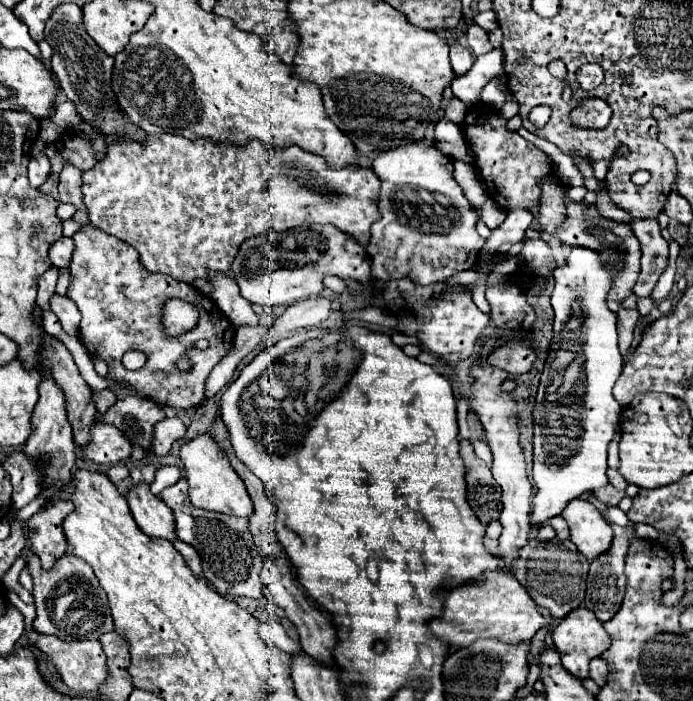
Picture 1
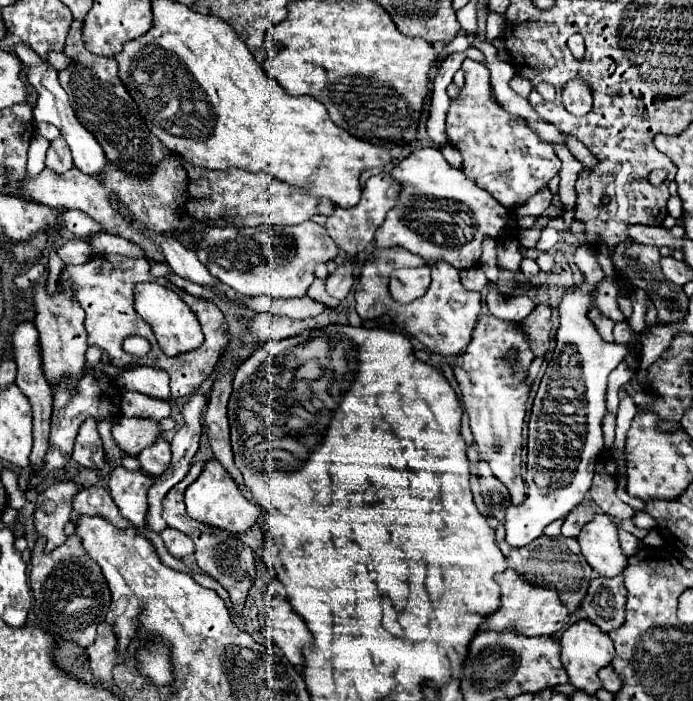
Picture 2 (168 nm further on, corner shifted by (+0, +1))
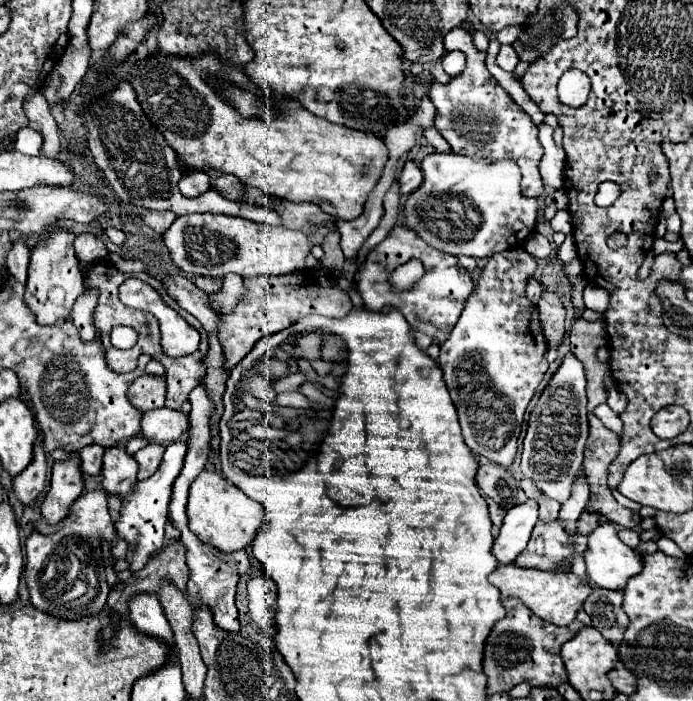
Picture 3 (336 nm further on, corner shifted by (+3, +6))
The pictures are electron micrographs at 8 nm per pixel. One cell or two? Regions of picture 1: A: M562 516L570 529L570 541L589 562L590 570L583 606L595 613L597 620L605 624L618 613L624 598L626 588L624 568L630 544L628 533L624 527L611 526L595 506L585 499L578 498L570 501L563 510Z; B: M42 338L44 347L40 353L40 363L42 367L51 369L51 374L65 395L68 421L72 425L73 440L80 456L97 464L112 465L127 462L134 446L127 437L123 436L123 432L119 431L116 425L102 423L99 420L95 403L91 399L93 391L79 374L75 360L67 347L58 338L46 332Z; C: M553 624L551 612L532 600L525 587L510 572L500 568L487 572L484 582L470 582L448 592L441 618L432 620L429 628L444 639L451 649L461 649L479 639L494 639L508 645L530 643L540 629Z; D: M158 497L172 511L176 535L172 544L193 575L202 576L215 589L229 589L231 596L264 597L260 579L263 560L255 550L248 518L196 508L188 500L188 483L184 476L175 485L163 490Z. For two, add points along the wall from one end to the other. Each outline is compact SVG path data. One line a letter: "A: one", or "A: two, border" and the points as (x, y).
A: two, border (612, 526), (613, 538), (609, 548), (589, 562)
B: two, border (98, 418), (90, 426), (90, 440), (85, 447), (78, 449)
C: one
D: two, border (176, 538), (178, 537), (187, 542), (196, 550), (201, 560), (202, 575)

